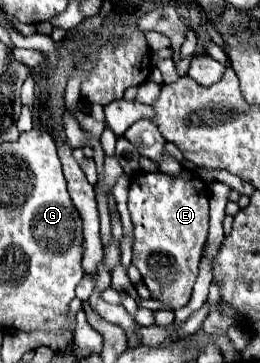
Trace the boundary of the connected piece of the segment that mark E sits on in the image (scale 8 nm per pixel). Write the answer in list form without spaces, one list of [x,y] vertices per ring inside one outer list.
[[[186,169],[178,177],[170,177],[160,171],[154,171],[154,173],[138,173],[130,181],[128,211],[132,215],[132,225],[134,225],[132,265],[136,265],[138,271],[142,273],[142,279],[150,289],[152,297],[172,305],[172,309],[184,307],[192,295],[204,243],[208,237],[208,193],[210,193],[208,183],[200,179],[194,171],[186,171]]]

